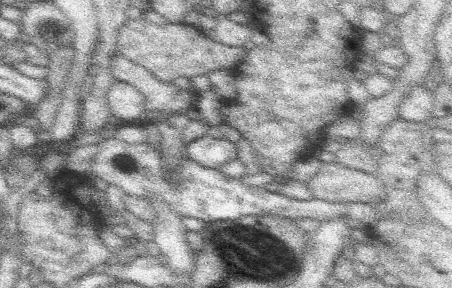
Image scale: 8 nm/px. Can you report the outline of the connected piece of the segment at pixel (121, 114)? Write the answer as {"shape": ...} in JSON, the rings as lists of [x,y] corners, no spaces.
{"shape":[[[119,81],[109,88],[107,94],[111,114],[122,121],[135,122],[137,118],[146,118],[146,98],[137,87]]]}

